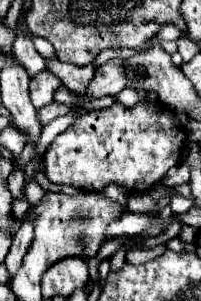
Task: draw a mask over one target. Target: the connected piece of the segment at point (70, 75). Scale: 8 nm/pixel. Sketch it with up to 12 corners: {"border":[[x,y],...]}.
{"border":[[47,61],[63,85],[79,95],[93,79],[93,65],[77,67],[73,63]]}

